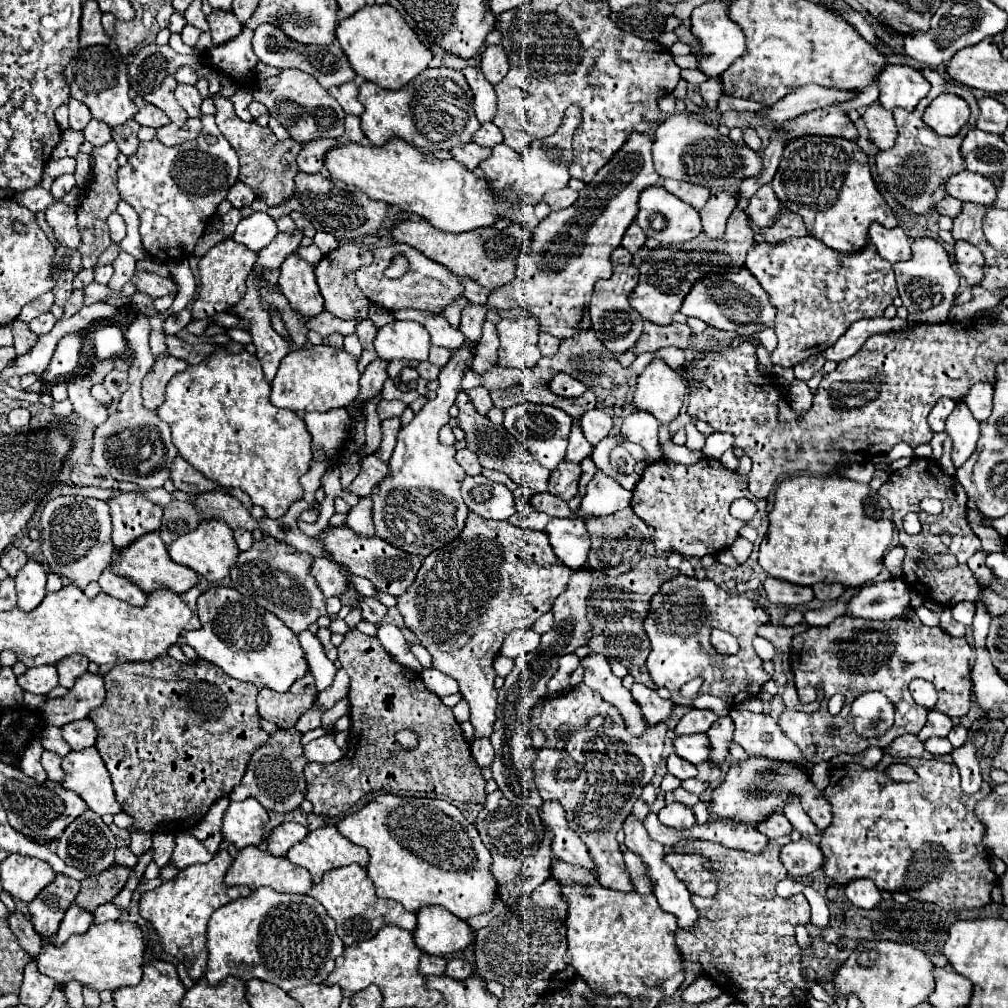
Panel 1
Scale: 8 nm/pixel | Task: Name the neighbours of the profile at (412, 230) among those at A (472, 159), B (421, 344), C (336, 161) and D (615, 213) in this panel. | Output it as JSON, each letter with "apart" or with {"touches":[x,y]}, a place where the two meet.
{"A":"apart","B":"apart","C":{"touches":[452,231]},"D":{"touches":[516,263]}}

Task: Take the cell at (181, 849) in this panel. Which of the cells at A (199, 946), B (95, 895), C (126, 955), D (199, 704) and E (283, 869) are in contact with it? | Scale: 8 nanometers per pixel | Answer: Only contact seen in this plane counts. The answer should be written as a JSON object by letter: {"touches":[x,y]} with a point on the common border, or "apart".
{"A":{"touches":[198,862]},"B":"apart","C":"apart","D":{"touches":[182,830]},"E":"apart"}

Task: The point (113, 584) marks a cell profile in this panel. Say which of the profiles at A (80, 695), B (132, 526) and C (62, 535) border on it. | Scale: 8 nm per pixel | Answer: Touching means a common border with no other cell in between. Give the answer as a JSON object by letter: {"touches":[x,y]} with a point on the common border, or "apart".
{"A":"apart","B":"apart","C":{"touches":[102,571]}}

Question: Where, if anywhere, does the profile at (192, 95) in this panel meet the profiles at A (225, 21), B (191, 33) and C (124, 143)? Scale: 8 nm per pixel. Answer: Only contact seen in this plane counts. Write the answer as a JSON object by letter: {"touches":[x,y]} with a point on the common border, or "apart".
{"A":"apart","B":"apart","C":"apart"}

